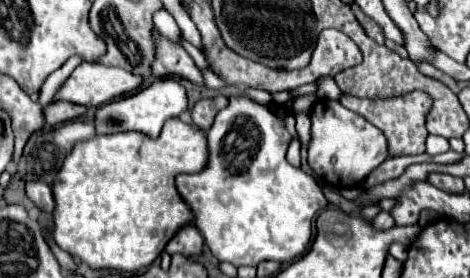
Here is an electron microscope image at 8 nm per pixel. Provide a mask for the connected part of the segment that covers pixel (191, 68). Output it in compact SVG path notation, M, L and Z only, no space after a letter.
M156 33L156 61L152 63L152 75L154 77L170 77L170 75L176 75L176 77L182 77L182 79L188 79L190 83L194 85L204 85L204 77L202 77L202 71L194 65L192 57L184 51L182 45L172 45L170 41L162 39L158 33Z

